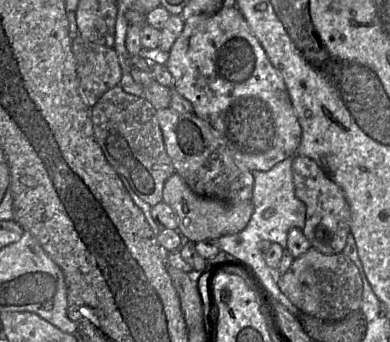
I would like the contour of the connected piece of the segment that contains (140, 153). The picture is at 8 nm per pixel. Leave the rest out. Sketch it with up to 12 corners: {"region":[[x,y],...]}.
{"region":[[117,85],[91,107],[116,174],[151,207],[175,170],[152,104]]}

